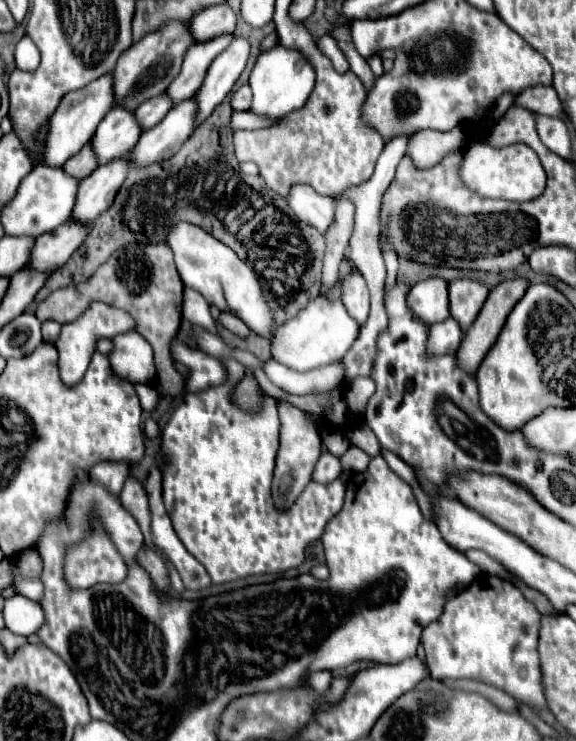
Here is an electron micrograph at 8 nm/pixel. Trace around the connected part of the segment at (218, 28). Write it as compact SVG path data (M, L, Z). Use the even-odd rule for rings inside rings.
M222 2L222 4L214 4L208 6L206 10L198 12L192 18L192 36L196 42L204 42L210 40L214 36L222 34L232 34L236 27L236 14L232 12L232 8Z

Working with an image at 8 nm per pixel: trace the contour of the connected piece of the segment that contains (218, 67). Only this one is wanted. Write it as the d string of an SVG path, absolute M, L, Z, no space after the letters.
M236 36L226 52L222 52L210 64L202 88L194 94L198 102L198 124L206 120L212 110L226 98L234 88L242 70L246 68L250 56L250 40L246 36Z

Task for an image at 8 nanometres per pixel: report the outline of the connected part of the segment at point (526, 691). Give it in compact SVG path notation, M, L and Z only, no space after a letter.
M480 574L462 594L448 600L438 620L426 626L422 632L422 646L426 650L430 674L434 672L432 678L472 678L512 694L522 704L544 710L548 706L540 684L540 662L536 652L538 630L540 612L512 582Z

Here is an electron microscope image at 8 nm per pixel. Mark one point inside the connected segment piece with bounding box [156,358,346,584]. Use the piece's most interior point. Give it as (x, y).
(217, 460)

